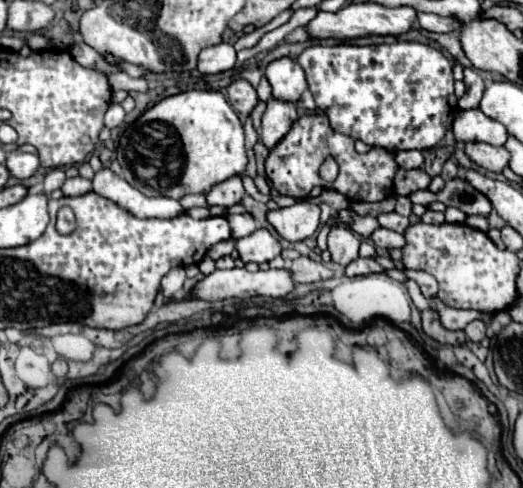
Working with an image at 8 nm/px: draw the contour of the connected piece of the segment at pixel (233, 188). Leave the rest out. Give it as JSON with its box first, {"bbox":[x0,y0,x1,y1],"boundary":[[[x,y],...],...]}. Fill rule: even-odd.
{"bbox":[206,175,244,207],"boundary":[[[236,175],[234,179],[228,179],[226,183],[218,183],[210,189],[210,193],[206,195],[208,199],[208,205],[224,205],[224,207],[230,207],[230,205],[236,205],[240,203],[240,199],[244,197],[244,185],[242,185],[242,177]]]}

